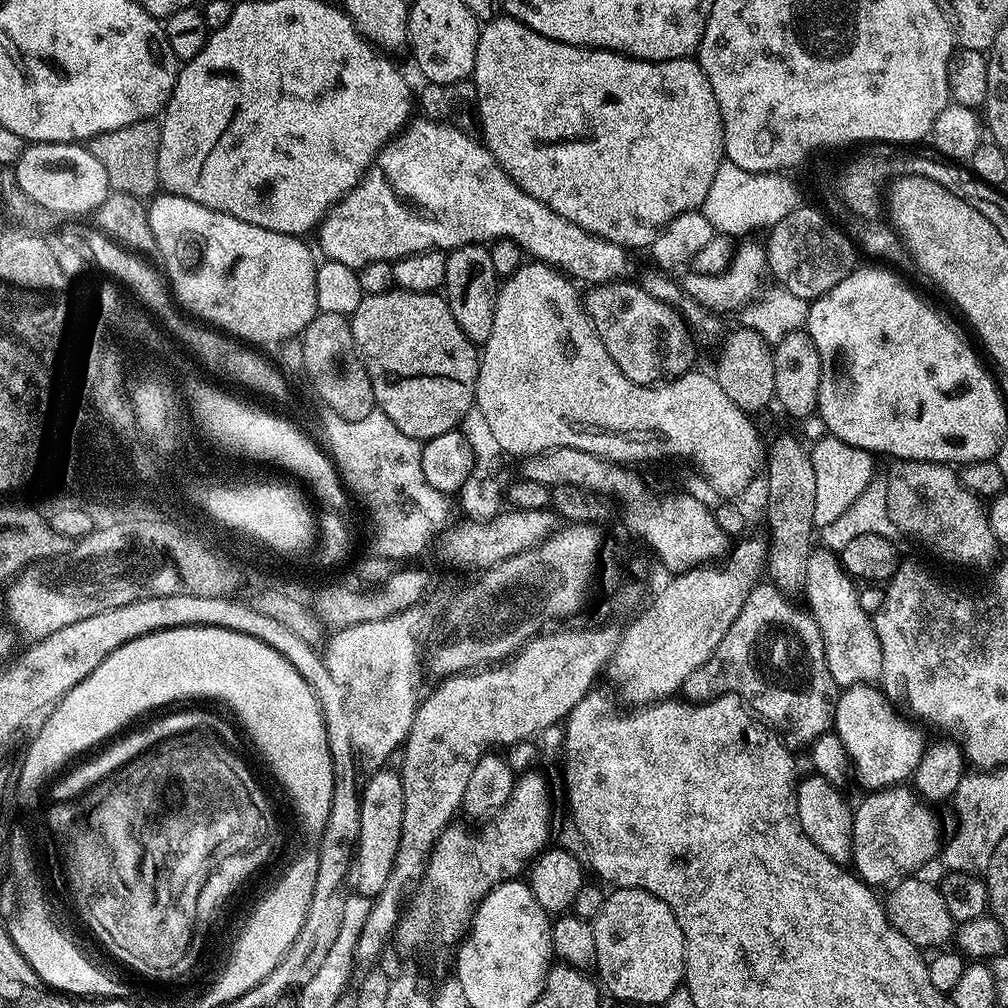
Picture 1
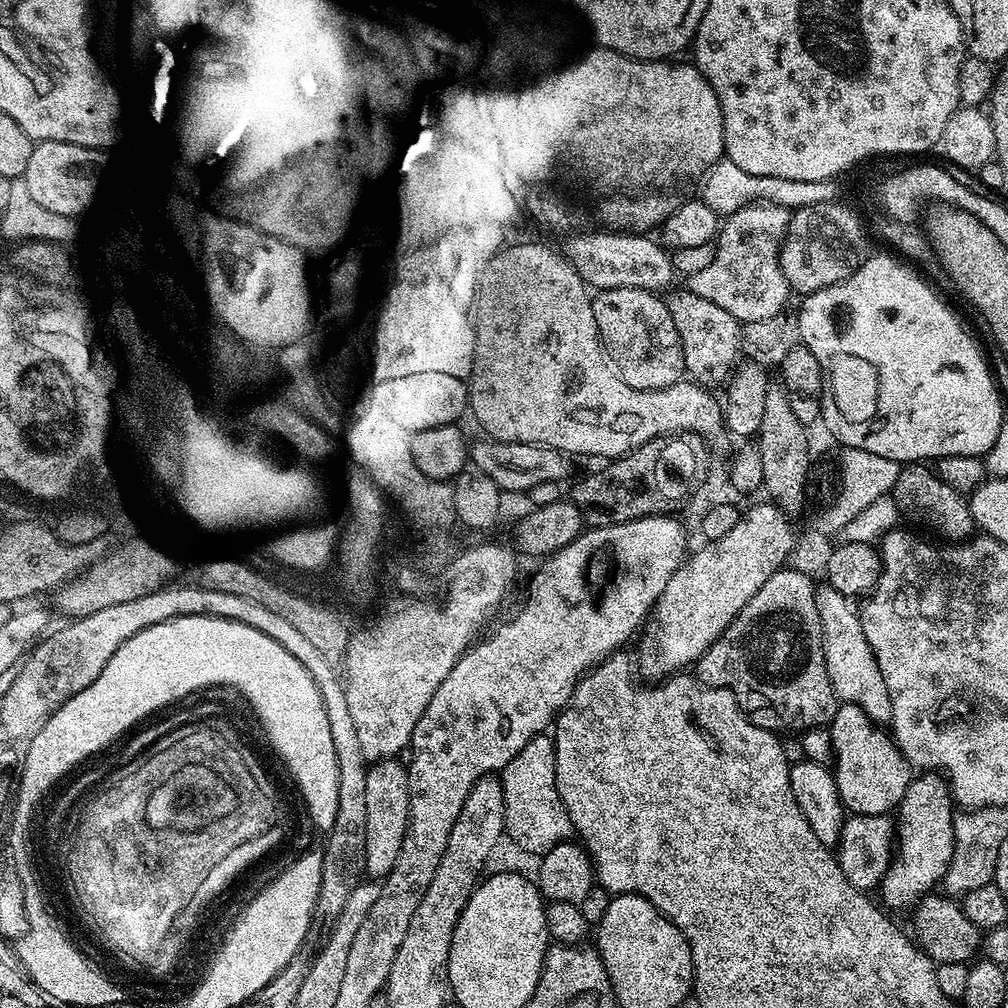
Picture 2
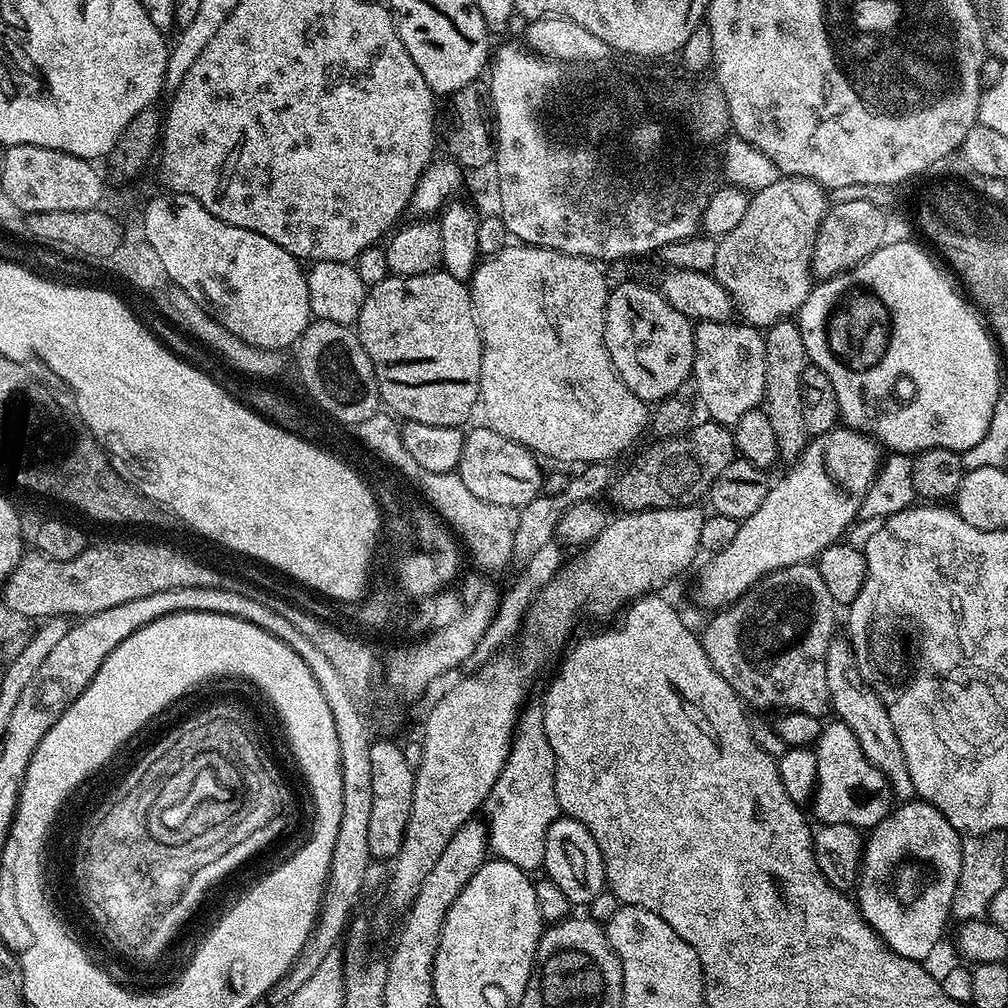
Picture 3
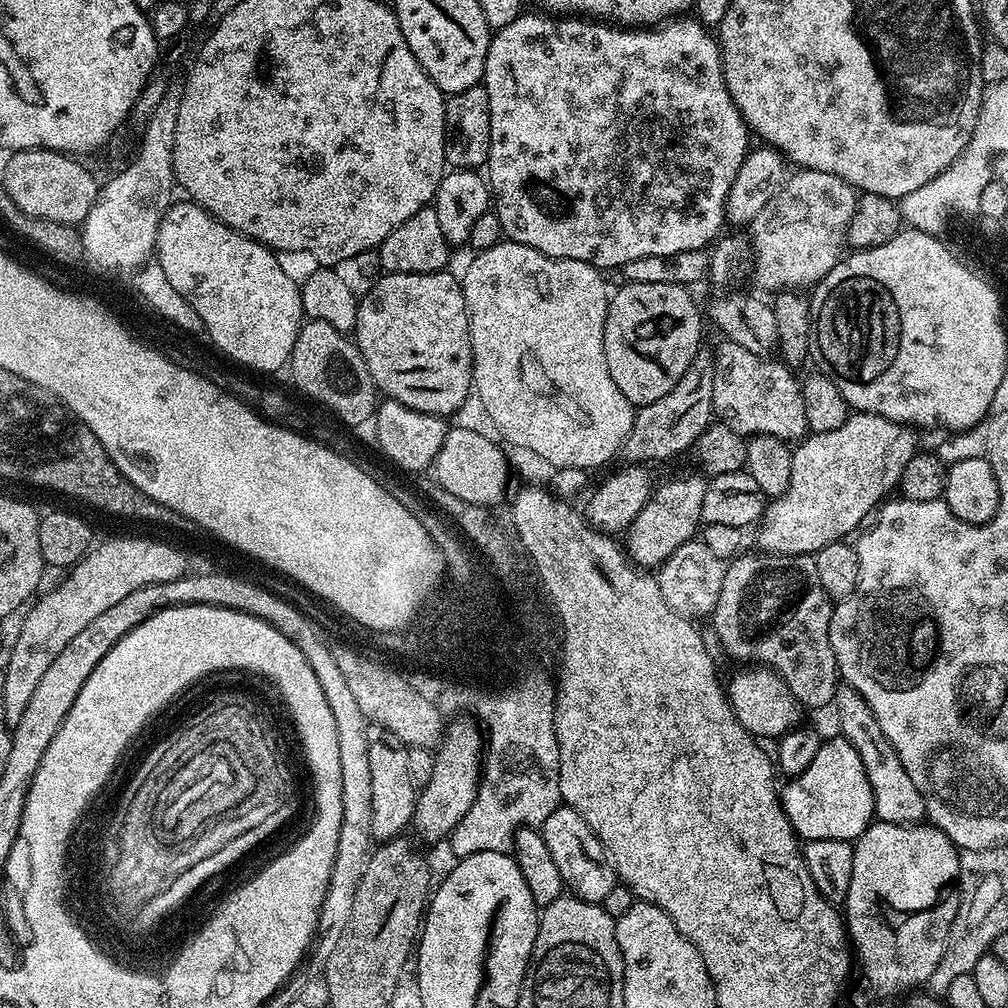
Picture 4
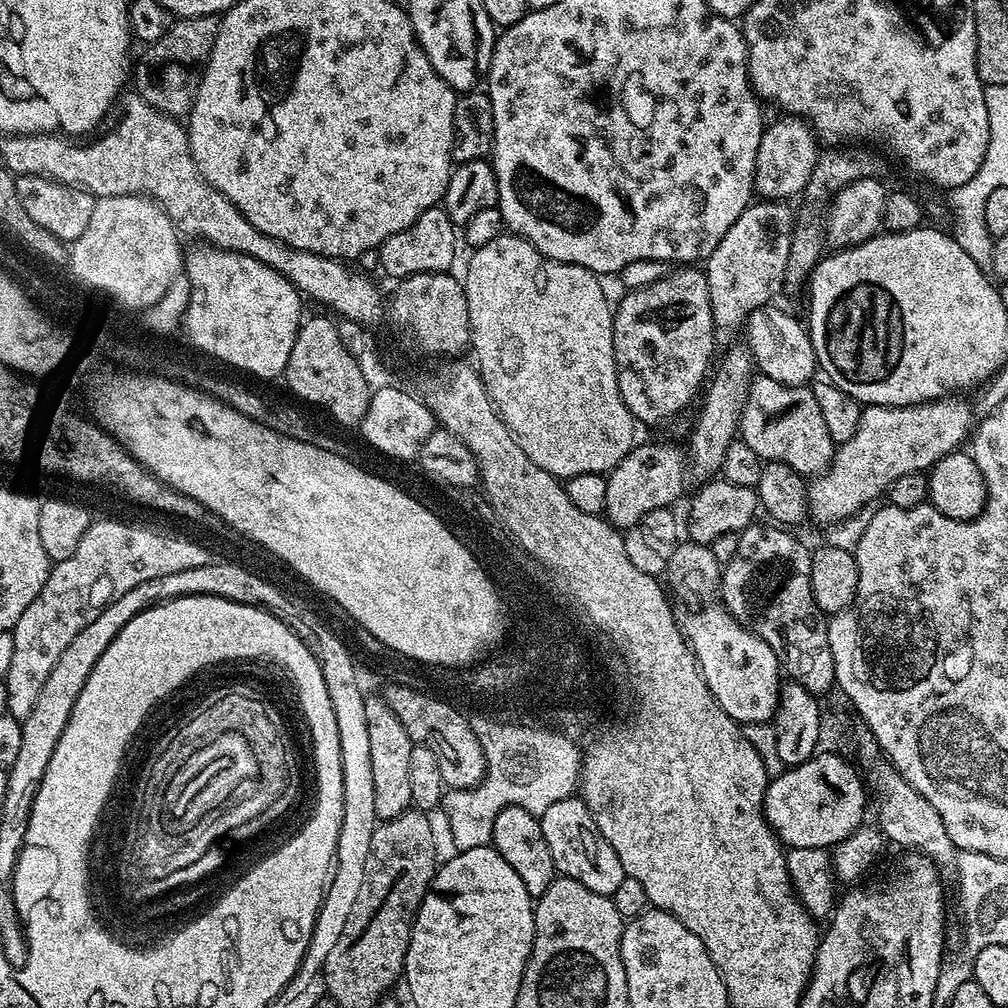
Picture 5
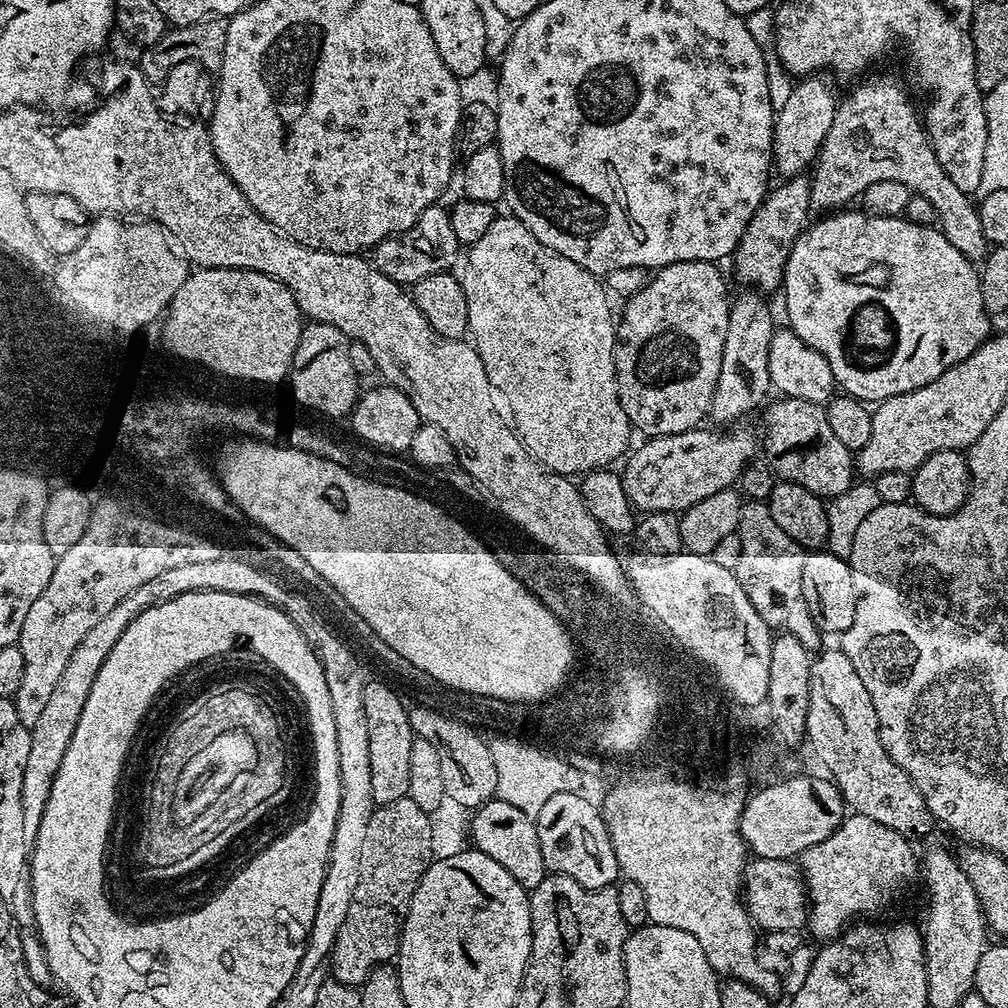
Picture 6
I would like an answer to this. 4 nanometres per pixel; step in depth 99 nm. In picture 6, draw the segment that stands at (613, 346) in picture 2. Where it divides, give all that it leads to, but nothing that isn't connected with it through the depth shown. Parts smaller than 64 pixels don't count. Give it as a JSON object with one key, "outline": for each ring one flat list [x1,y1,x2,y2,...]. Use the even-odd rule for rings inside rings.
{"outline":[[683,260,667,264,655,273,656,276,647,281,638,294,627,297,624,313,619,313,616,326,616,350,614,362,616,363,616,381,618,382,618,398,622,402,622,410,626,410,628,420,641,437,651,438,665,436,666,434,682,434,686,430,697,427,700,419,708,416,708,407,714,398,714,386,718,386,718,370,722,370,722,346,726,342,726,322,728,321,728,309,730,307,730,292,724,285,724,276,719,272,717,265,710,260]]}

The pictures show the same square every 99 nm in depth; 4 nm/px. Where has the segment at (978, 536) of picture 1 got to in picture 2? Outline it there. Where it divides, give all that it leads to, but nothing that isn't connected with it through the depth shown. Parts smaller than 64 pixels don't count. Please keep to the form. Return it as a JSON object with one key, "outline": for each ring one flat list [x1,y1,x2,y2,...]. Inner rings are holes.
{"outline":[[912,462,901,467,890,497,903,515,905,512,910,519,933,528,938,535,945,536,945,541,959,542,973,535,974,525,965,493,946,486,946,482,942,482,935,471,923,463]]}

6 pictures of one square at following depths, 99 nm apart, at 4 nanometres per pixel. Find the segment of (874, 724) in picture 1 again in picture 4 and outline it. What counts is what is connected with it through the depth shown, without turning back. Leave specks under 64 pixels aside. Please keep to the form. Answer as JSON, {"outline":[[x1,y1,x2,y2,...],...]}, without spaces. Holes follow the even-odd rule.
{"outline":[[833,735,833,740,825,739,818,754,810,761,810,766,801,776,793,776,783,785,780,805,784,807,786,818,801,841,847,840,854,842,873,823,874,790,870,790,870,778,858,758,858,750,843,736]]}

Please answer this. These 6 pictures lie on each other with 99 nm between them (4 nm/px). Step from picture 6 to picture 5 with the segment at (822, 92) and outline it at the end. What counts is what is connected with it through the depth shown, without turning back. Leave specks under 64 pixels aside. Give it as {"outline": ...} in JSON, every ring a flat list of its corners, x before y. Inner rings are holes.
{"outline":[[787,114,779,117,765,127,762,134,762,142,758,146,758,158,756,159,756,182,754,192,761,201,791,201,791,196,799,197,803,193,804,188,810,182,810,174,816,165,818,155,818,137,812,130,812,125,807,119,797,118]]}

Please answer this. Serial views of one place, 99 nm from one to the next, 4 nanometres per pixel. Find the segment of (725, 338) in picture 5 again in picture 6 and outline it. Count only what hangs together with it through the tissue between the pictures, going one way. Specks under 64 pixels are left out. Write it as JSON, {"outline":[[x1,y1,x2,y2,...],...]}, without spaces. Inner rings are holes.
{"outline":[[807,173,787,177,782,185,776,185,764,197,758,210,752,216,742,234,742,238,732,255,734,272,746,286,758,287,761,291,776,291,783,283,784,266,788,260,789,250,800,236,809,219,811,208,810,186,811,177]]}

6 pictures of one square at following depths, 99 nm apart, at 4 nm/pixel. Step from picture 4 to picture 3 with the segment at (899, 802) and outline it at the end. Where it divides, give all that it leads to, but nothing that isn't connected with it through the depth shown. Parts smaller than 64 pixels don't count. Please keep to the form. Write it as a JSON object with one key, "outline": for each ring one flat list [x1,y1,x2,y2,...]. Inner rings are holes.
{"outline":[[833,638,826,650,826,686,831,711,836,711,835,719,854,730,854,738,858,738,862,754,866,754,868,761,882,770,892,787,893,797,900,802,913,799,916,796,914,782,910,782,910,770,906,770,906,757,902,754,902,746,898,746,898,734,894,734,890,714,875,688,864,682,847,639]]}

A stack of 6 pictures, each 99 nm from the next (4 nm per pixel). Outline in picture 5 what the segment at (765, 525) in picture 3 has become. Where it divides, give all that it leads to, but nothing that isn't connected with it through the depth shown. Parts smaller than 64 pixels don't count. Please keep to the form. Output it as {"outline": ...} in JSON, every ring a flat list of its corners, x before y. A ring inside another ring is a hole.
{"outline":[[957,395,944,397,943,400,931,400,925,404,910,406,878,406,869,404,861,411,858,430,854,438,839,445,832,463,819,476,808,484,808,513,811,519,820,524,836,524,839,520,848,520,855,512,863,510,867,504,875,505,876,499,883,497,888,488,902,474,915,472,927,473,942,457,948,456,961,447,973,429,972,408]]}

